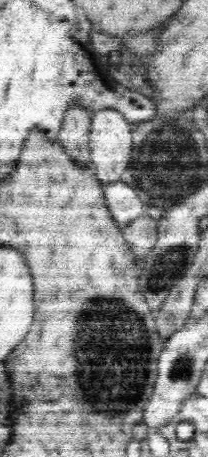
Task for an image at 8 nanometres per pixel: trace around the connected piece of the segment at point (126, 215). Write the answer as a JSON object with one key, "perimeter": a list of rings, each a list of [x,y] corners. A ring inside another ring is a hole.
{"perimeter":[[[117,181],[105,184],[105,202],[113,220],[119,224],[131,222],[145,214],[145,205],[137,196],[134,188],[126,182]]]}

